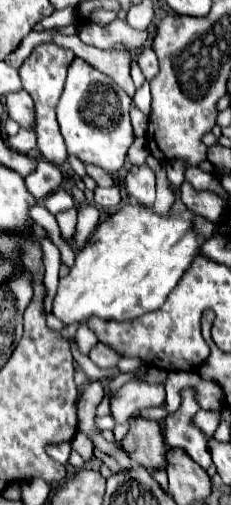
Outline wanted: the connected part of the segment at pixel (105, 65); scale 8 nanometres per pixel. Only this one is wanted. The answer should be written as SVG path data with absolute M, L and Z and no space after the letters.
M52 28L52 38L54 44L70 48L78 58L86 60L106 76L110 76L120 88L126 90L128 96L134 96L136 86L130 76L130 54L128 52L118 52L118 50L100 50L96 46L88 46L78 36L62 36L58 28Z

